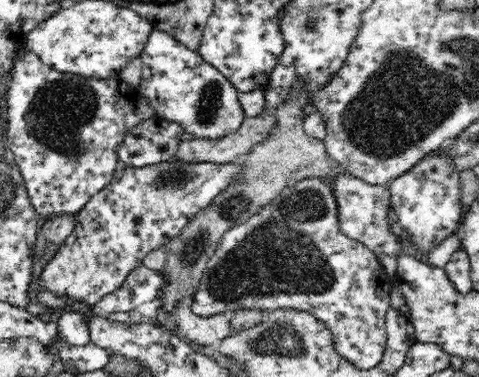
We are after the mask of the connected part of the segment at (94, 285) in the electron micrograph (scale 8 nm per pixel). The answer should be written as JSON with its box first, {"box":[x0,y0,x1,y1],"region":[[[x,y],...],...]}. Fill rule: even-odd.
{"box":[40,160,241,307],"region":[[[162,160],[158,164],[143,167],[126,166],[121,172],[116,172],[110,184],[94,193],[81,212],[77,213],[74,232],[61,245],[60,251],[48,262],[40,276],[43,291],[68,296],[90,307],[107,294],[118,291],[128,274],[142,266],[146,254],[161,249],[178,236],[194,215],[206,208],[238,176],[241,172],[239,163],[240,160],[228,164],[172,163],[171,160]]]}

